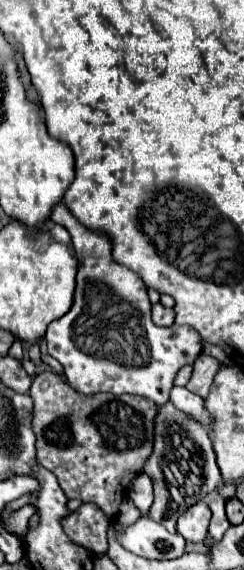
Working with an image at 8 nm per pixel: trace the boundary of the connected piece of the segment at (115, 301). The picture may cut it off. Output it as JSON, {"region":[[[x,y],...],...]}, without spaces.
{"region":[[[62,203],[52,211],[52,221],[60,223],[72,235],[80,255],[76,295],[72,309],[52,321],[46,331],[48,353],[62,363],[66,381],[82,395],[100,391],[134,393],[164,405],[174,387],[174,377],[184,365],[192,365],[200,355],[202,337],[190,325],[158,327],[150,319],[150,301],[146,287],[130,269],[112,261],[108,237],[92,233],[78,225]]]}

